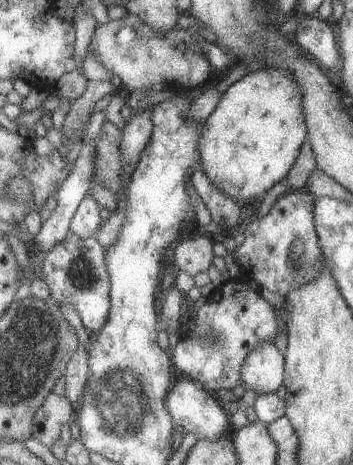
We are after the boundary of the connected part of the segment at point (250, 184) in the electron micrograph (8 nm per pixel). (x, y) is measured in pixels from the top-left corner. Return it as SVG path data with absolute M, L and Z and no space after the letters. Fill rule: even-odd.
M256 66L235 81L221 94L215 109L201 125L202 134L197 141L200 163L198 176L211 181L219 191L239 203L254 195L263 195L275 183L281 181L293 163L301 143L305 141L307 129L301 107L301 89L293 75L285 69Z

